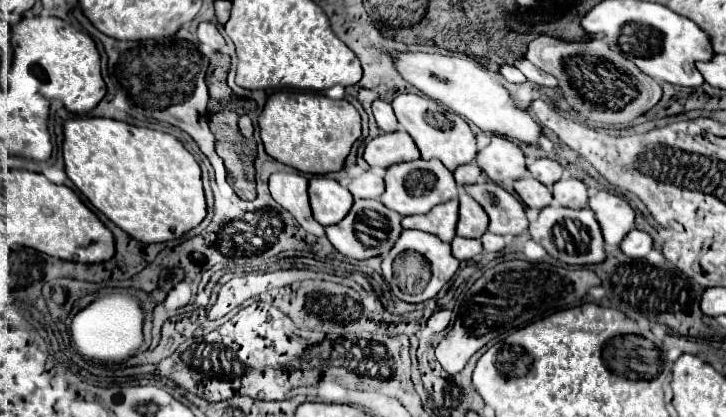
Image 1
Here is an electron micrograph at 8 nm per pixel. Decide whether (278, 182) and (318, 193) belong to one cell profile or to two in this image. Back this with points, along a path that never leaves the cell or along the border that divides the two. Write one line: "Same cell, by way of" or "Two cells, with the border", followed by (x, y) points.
Two cells, with the border (309, 177), (308, 198), (310, 201), (312, 214), (321, 225), (324, 225), (324, 227)

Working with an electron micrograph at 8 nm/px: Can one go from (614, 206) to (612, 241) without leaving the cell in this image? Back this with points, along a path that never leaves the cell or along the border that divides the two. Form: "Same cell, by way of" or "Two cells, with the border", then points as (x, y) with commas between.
Same cell, by way of (611, 223)

